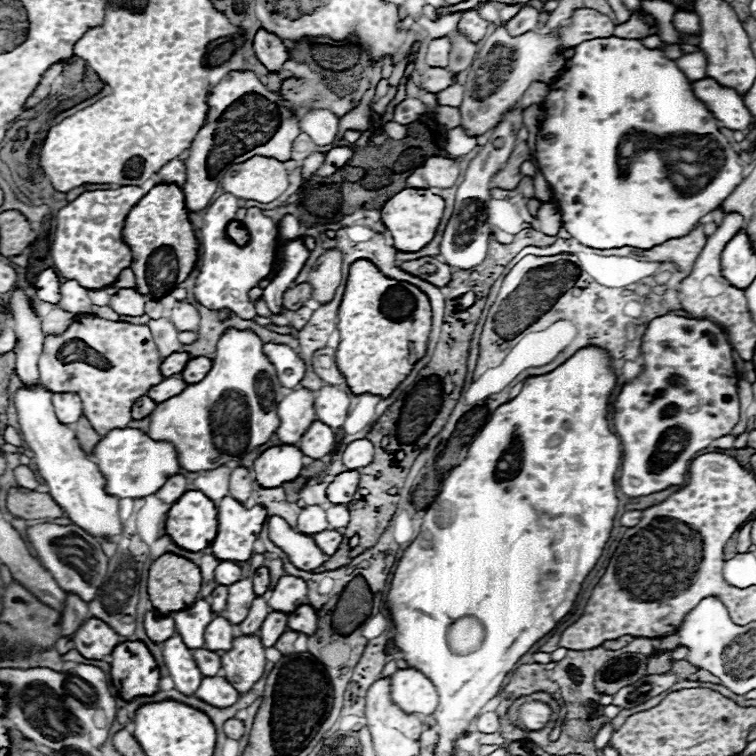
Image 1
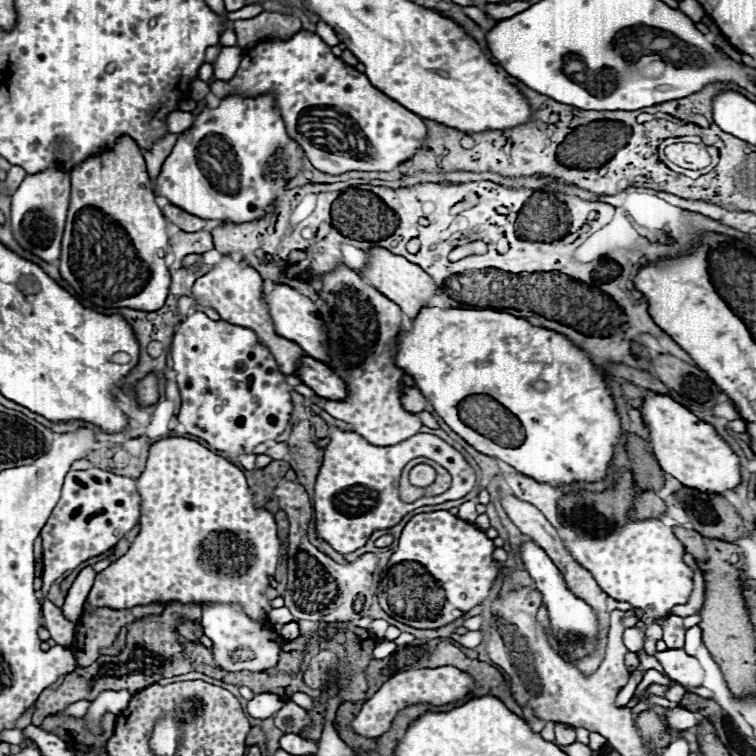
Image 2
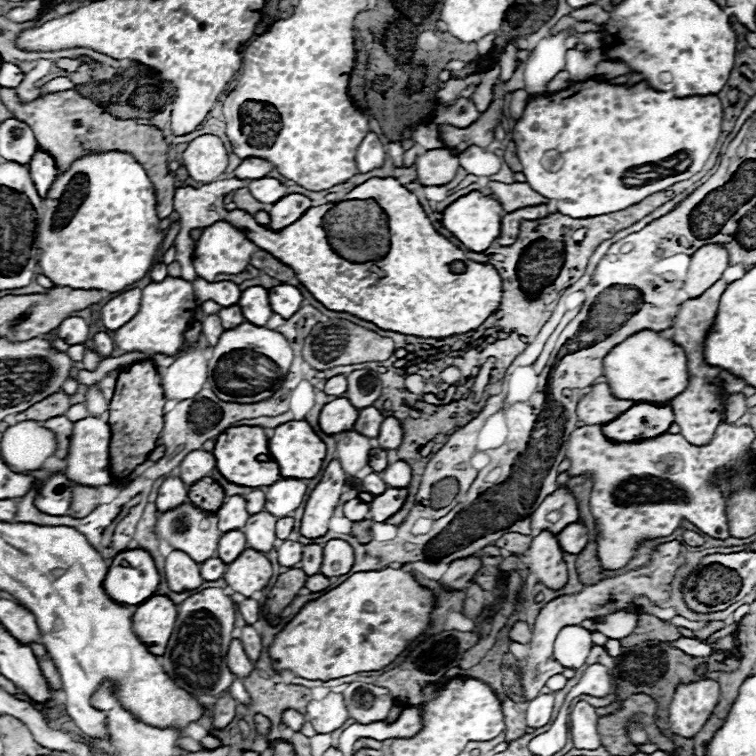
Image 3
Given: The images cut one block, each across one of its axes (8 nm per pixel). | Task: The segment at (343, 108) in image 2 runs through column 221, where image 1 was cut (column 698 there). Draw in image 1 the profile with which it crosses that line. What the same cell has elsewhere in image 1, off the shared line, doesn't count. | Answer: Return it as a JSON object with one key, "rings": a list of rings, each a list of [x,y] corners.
{"rings":[[[698,80],[692,82],[692,92],[700,98],[706,108],[730,130],[746,130],[750,126],[750,112],[742,104],[742,98],[732,88],[722,88],[716,80]]]}

